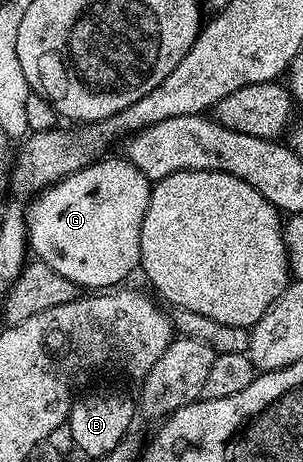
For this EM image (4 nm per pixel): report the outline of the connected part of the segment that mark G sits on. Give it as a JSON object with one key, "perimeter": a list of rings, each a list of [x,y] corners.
{"perimeter":[[[124,156],[109,157],[106,161],[94,160],[85,168],[67,175],[38,192],[27,208],[33,212],[33,223],[25,225],[29,236],[28,248],[38,261],[47,263],[51,271],[59,271],[63,279],[71,279],[85,291],[105,291],[117,287],[132,269],[138,268],[141,260],[141,224],[147,215],[149,178],[139,171]]]}

